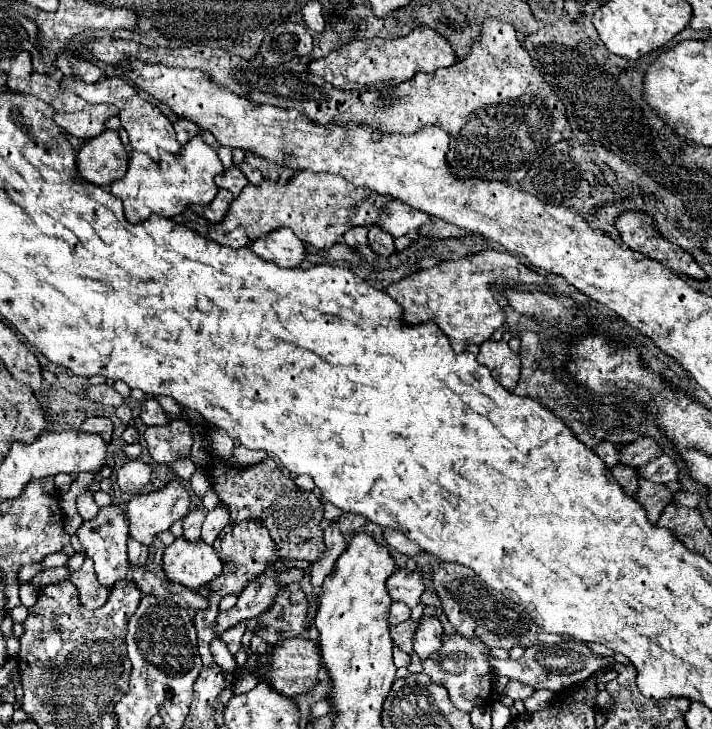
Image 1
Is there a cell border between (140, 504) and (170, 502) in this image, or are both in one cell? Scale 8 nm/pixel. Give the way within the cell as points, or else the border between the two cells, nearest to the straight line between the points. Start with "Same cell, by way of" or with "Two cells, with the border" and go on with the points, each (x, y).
Same cell, by way of (154, 515)

